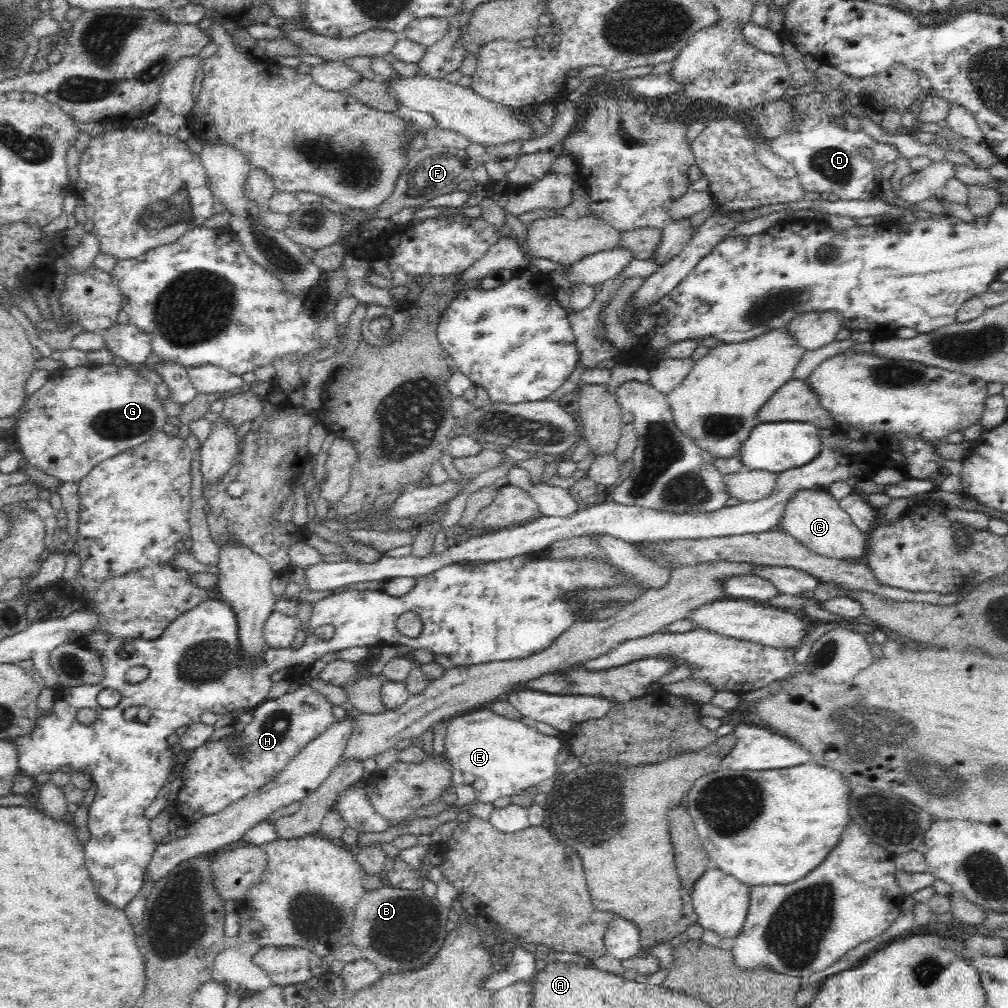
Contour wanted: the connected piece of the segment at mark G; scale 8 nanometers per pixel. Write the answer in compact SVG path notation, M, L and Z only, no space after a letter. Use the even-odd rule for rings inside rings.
M114 364L96 368L62 368L59 373L54 372L53 378L41 390L27 396L15 417L14 434L24 458L30 466L58 478L62 483L77 483L96 464L150 440L156 432L163 430L169 420L162 399L156 394L156 386L150 384L144 375Z

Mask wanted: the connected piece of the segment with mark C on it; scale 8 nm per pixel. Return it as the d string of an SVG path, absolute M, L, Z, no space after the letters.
M800 488L784 505L780 521L782 528L806 548L826 558L863 561L866 535L852 523L838 501L826 490Z

